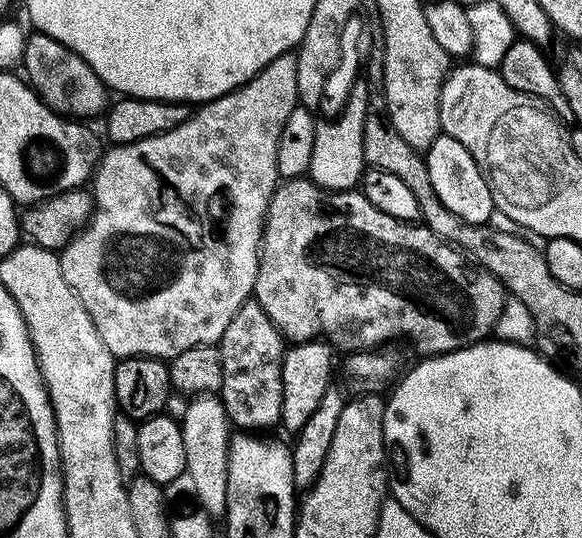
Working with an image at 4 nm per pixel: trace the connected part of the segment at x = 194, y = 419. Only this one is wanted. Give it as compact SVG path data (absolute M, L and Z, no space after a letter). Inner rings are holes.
M195 396L189 403L180 419L186 452L185 474L193 478L193 496L201 510L218 519L228 508L228 445L232 429L225 407L217 396Z

